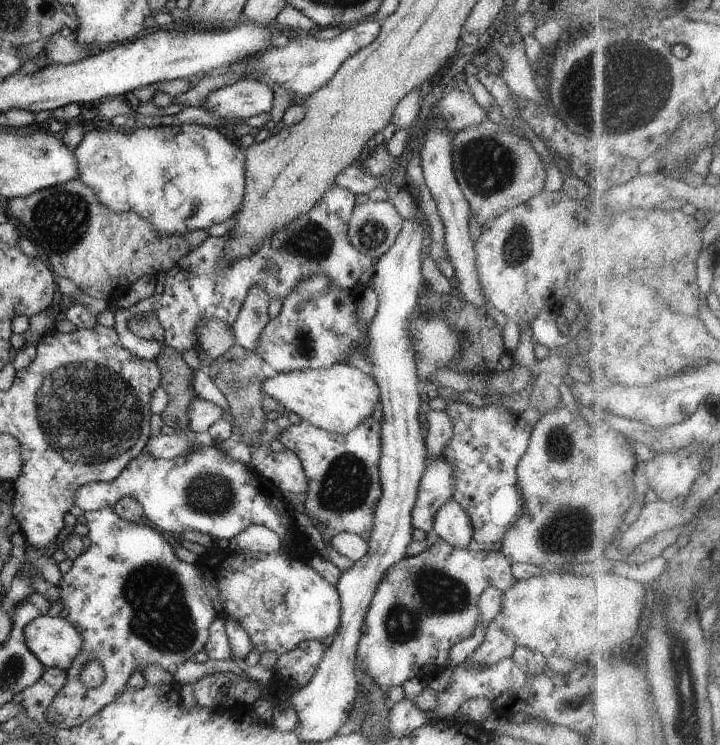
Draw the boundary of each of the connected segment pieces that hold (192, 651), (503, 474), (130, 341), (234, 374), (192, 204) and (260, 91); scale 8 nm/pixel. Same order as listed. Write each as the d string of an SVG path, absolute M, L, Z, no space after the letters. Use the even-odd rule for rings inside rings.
M110 507L86 511L84 516L89 528L90 548L73 560L72 567L62 573L57 584L63 606L60 618L70 622L83 640L79 655L65 670L64 686L45 712L45 720L59 729L73 729L98 714L122 694L130 676L137 671L142 673L148 665L162 667L173 676L179 664L193 660L194 655L204 648L209 626L218 616L199 570L193 564L182 562L160 531L142 523L122 520ZM90 659L98 659L105 672L104 682L93 689L84 687L79 681L80 671Z
M448 387L438 388L438 394L448 402L444 412L453 424L453 435L443 450L444 458L453 466L453 498L468 515L476 544L483 551L500 552L504 533L524 512L516 469L528 448L533 426L512 410L492 403L475 407L461 402L459 393Z
M335 184L314 208L294 219L282 230L276 231L249 257L228 261L225 257L225 244L230 239L229 236L209 236L164 274L165 287L162 294L152 294L134 306L118 309L114 313L114 328L117 329L122 347L131 354L161 353L160 342L138 338L128 329L128 321L153 312L165 330L163 344L181 353L197 348L196 325L208 318L220 319L232 326L248 290L256 285L265 288L271 298L282 300L290 294L297 282L322 271L341 289L357 291L363 282L364 270L372 273L374 260L358 252L349 239L348 223L356 206L355 198L355 194Z
M232 345L224 354L217 356L210 367L210 378L229 402L232 417L230 439L243 442L252 450L259 446L257 439L263 431L267 412L262 407L262 381L277 372L258 353L245 349L242 345Z
M183 124L179 127L152 127L142 128L118 132L118 130L102 131L92 130L92 132L84 133L79 145L74 150L74 156L77 158L78 176L86 186L89 186L96 195L99 203L105 206L109 211L120 214L123 212L136 213L150 221L154 230L164 236L170 235L185 235L186 233L194 232L195 230L208 231L214 224L220 224L228 218L232 218L241 207L244 193L245 193L245 154L242 148L229 142L224 135L222 135L214 127L205 127L204 125L189 125Z
M242 78L232 85L212 91L201 105L218 118L243 122L246 118L272 109L273 90L262 82Z

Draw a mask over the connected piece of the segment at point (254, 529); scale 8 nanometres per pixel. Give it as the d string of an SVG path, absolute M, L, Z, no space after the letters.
M250 525L229 540L229 550L271 553L279 550L279 534L264 525Z

